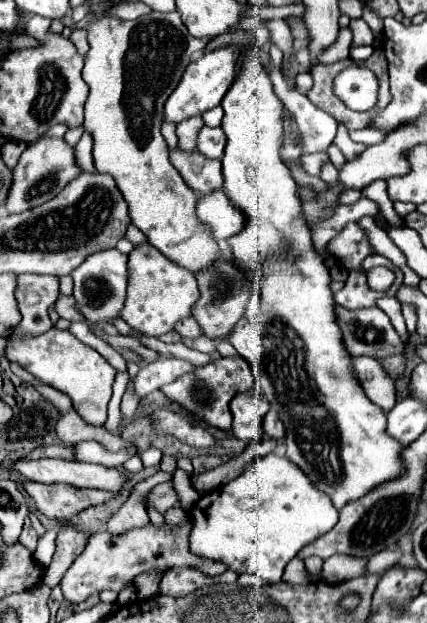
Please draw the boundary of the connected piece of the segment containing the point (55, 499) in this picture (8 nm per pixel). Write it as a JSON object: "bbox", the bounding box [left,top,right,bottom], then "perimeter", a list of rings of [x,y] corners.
{"bbox":[22,481,112,521],"perimeter":[[[22,481],[22,487],[34,499],[36,507],[46,517],[56,519],[56,521],[68,521],[76,513],[92,505],[100,505],[112,497],[110,491],[78,489],[64,483],[44,485],[44,483],[34,483],[34,481]]]}

